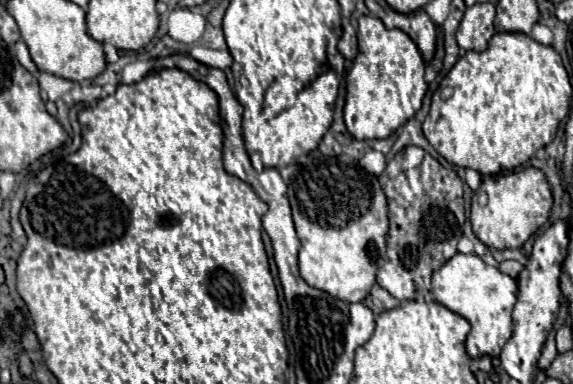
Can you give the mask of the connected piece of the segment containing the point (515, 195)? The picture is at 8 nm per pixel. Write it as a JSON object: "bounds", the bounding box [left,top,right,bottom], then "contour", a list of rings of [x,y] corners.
{"bounds":[470,168,552,248],"contour":[[[524,168],[520,172],[502,176],[484,176],[480,192],[486,194],[486,204],[478,204],[478,200],[472,200],[470,224],[476,238],[488,248],[520,248],[550,216],[552,194],[546,176],[538,168]]]}

